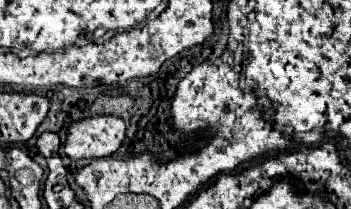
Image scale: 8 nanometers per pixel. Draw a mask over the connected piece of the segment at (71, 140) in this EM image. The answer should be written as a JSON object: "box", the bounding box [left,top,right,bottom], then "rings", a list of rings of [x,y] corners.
{"box":[65,115,125,159],"rings":[[[97,115],[69,127],[65,153],[71,159],[97,159],[115,153],[125,139],[125,121],[113,115]]]}

